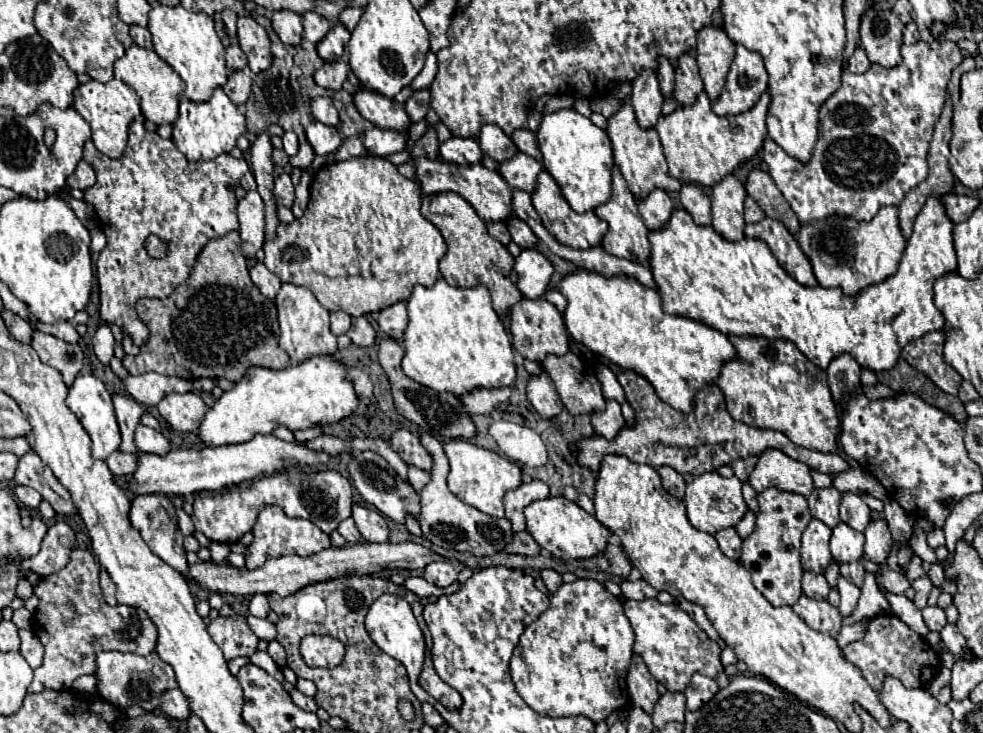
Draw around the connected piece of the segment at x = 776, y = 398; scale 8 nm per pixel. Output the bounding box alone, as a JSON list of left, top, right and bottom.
[716,336,840,452]

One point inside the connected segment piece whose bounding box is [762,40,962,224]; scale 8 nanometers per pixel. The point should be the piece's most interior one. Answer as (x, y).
(882, 121)

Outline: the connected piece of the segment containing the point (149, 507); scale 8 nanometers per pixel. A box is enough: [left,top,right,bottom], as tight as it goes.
[130,494,188,578]

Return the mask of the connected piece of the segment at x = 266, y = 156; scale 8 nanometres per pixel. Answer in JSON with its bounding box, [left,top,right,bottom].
[250,130,280,242]

